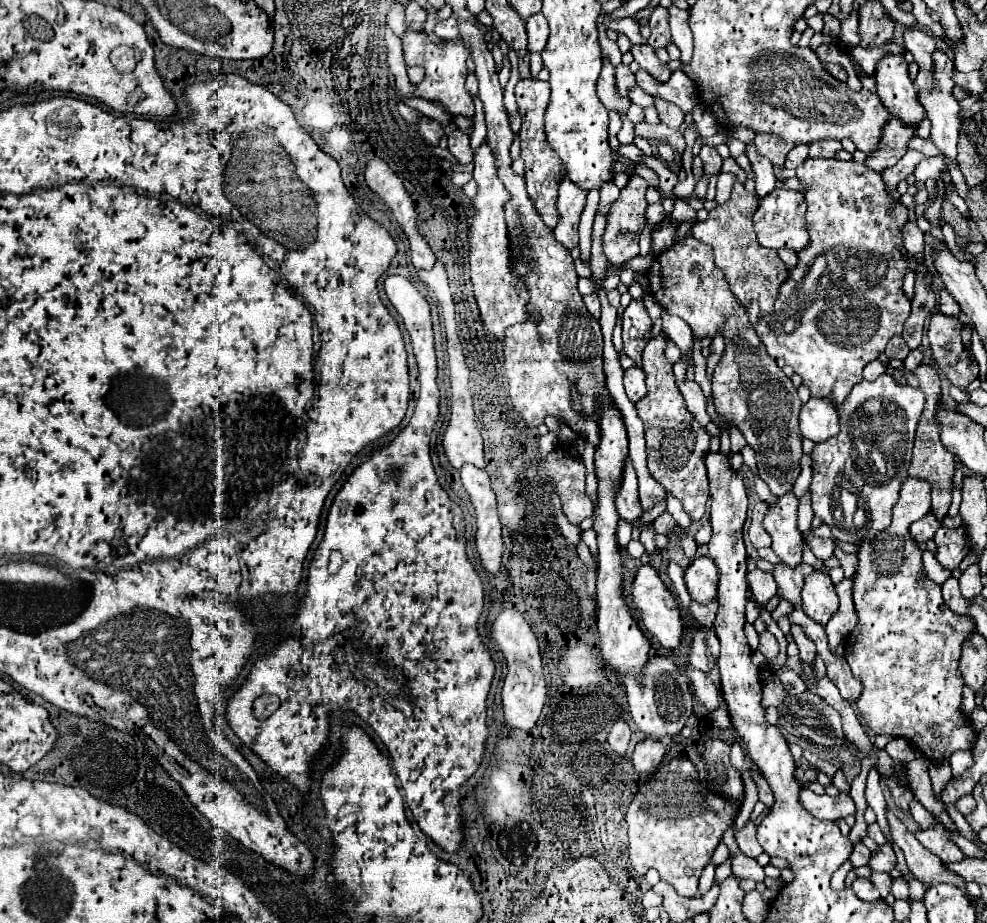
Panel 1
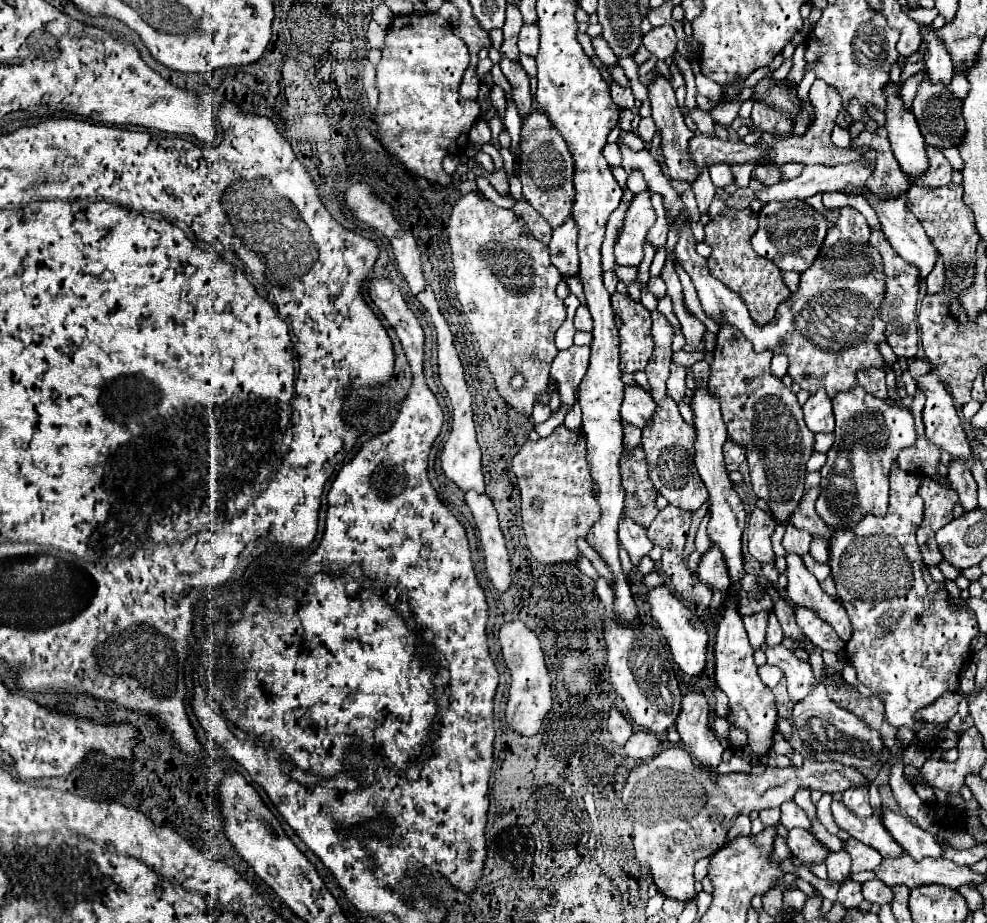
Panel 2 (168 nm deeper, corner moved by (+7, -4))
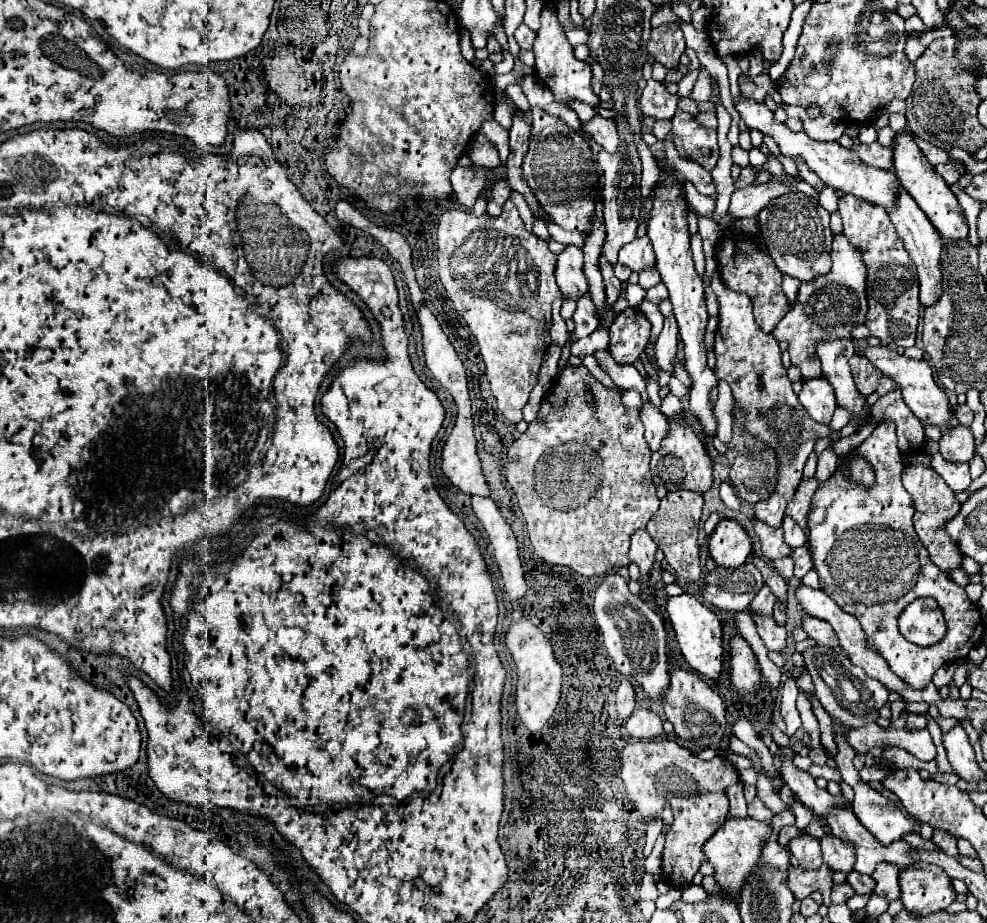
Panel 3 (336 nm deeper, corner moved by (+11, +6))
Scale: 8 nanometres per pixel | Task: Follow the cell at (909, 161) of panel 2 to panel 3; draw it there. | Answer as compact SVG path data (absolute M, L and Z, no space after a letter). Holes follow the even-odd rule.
M907 129L895 133L893 163L895 163L895 173L897 173L903 189L913 195L913 199L923 209L923 213L929 217L933 227L941 233L941 237L945 237L945 239L963 239L967 235L969 227L967 227L967 219L963 215L963 209L957 203L957 197L951 193L949 185L943 181L943 177L935 171L935 167L921 153L921 149L915 143L913 133L909 133Z

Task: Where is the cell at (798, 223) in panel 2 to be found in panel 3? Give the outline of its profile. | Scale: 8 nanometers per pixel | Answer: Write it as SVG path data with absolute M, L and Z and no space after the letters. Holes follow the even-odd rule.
M787 193L773 199L757 215L761 239L781 273L797 277L799 281L811 281L831 269L829 253L833 233L829 229L829 211L825 211L815 197L803 193Z

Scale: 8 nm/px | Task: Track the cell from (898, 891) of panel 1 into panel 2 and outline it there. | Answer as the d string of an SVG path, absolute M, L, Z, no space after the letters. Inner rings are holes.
M871 879L871 881L863 883L863 897L869 903L883 905L883 903L891 903L893 893L891 893L891 889L885 883L881 883L877 879Z

